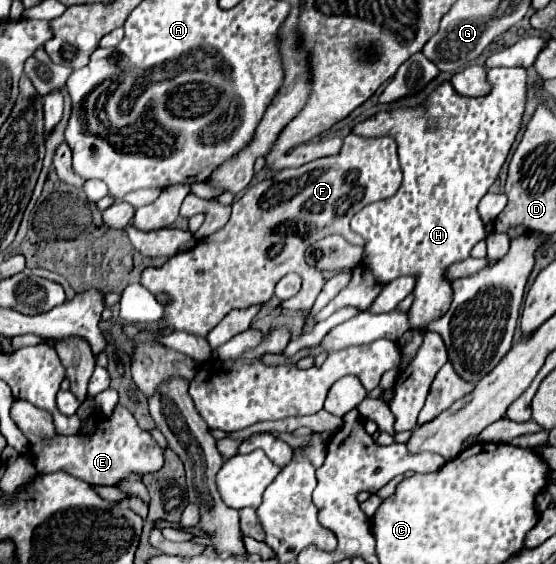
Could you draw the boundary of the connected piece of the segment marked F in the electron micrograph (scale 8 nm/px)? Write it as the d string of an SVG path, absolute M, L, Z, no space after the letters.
M349 134L343 140L343 148L335 156L325 156L303 164L301 168L285 168L275 176L263 178L253 184L239 200L233 202L233 212L229 222L215 234L197 240L191 250L185 250L169 258L163 266L147 266L141 272L141 284L153 294L169 296L169 302L163 304L165 314L159 320L161 328L173 332L189 332L193 336L207 336L223 316L233 308L247 308L249 304L263 304L273 296L273 288L289 272L297 272L303 278L303 310L313 306L317 294L321 292L325 278L317 278L317 270L309 270L303 262L303 252L315 240L341 234L349 244L363 246L363 238L349 228L349 220L361 208L375 200L389 198L397 192L401 184L401 168L397 154L397 144L391 137L361 138Z

